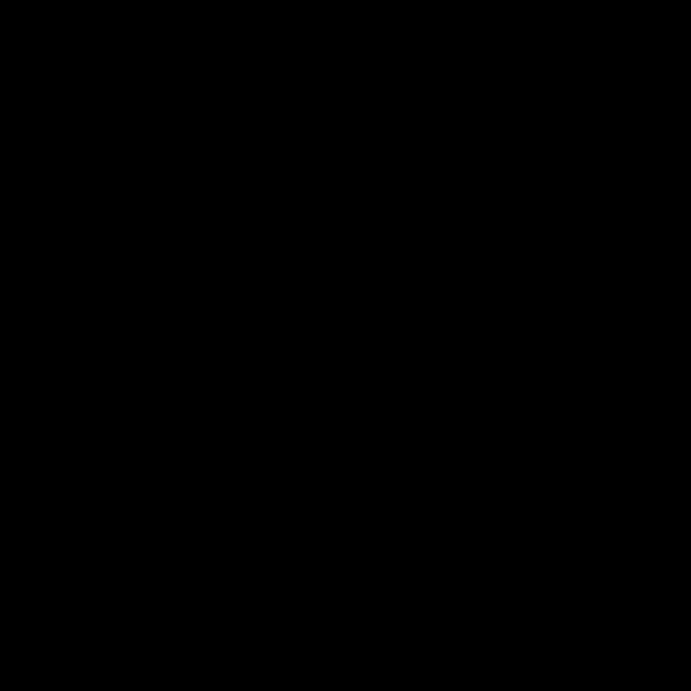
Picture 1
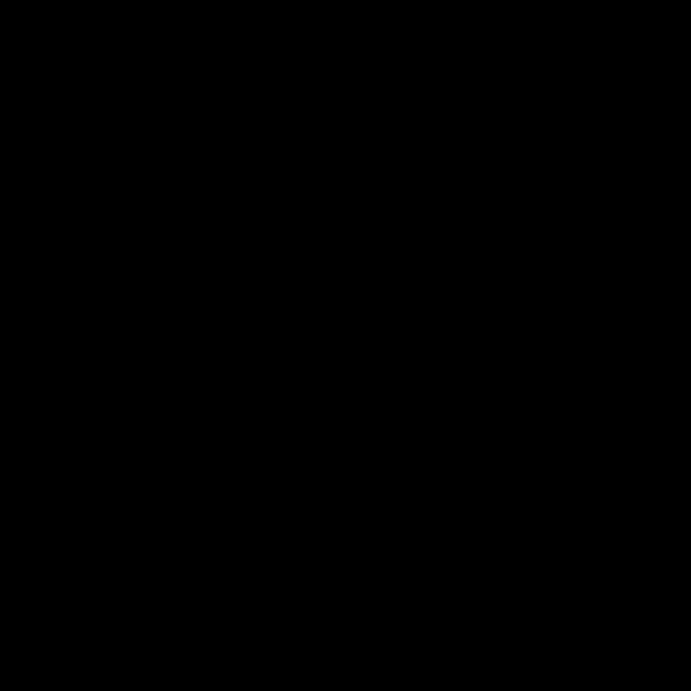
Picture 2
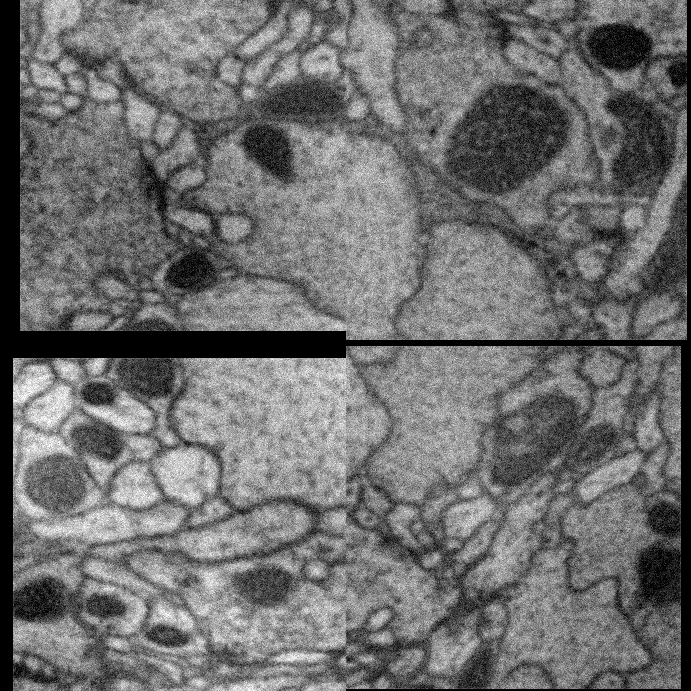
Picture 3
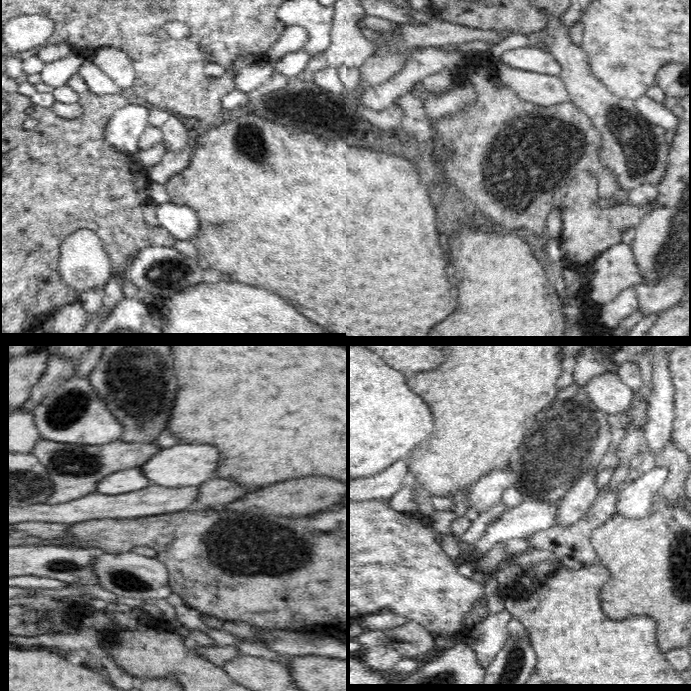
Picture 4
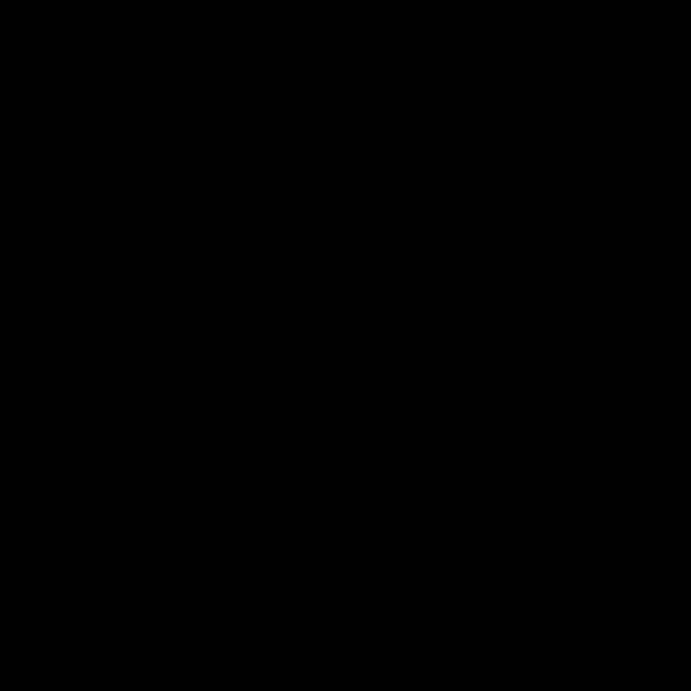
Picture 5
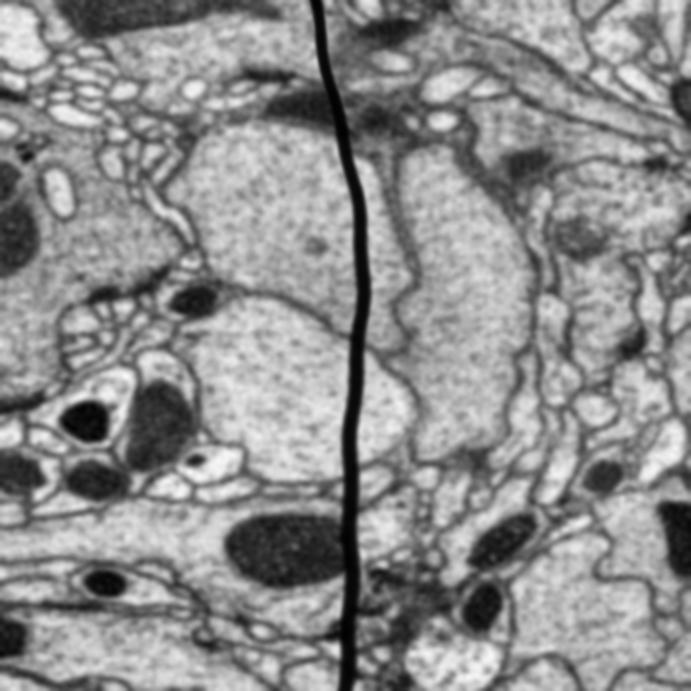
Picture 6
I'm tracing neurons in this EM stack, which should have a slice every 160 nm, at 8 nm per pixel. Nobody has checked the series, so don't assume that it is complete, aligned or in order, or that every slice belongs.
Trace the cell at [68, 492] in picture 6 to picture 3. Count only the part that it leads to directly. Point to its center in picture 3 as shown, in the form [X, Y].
[101, 450]

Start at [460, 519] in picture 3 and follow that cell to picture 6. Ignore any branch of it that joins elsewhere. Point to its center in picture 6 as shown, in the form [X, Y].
[569, 455]

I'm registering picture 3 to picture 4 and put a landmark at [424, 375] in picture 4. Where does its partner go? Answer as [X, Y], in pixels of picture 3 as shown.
[379, 357]

